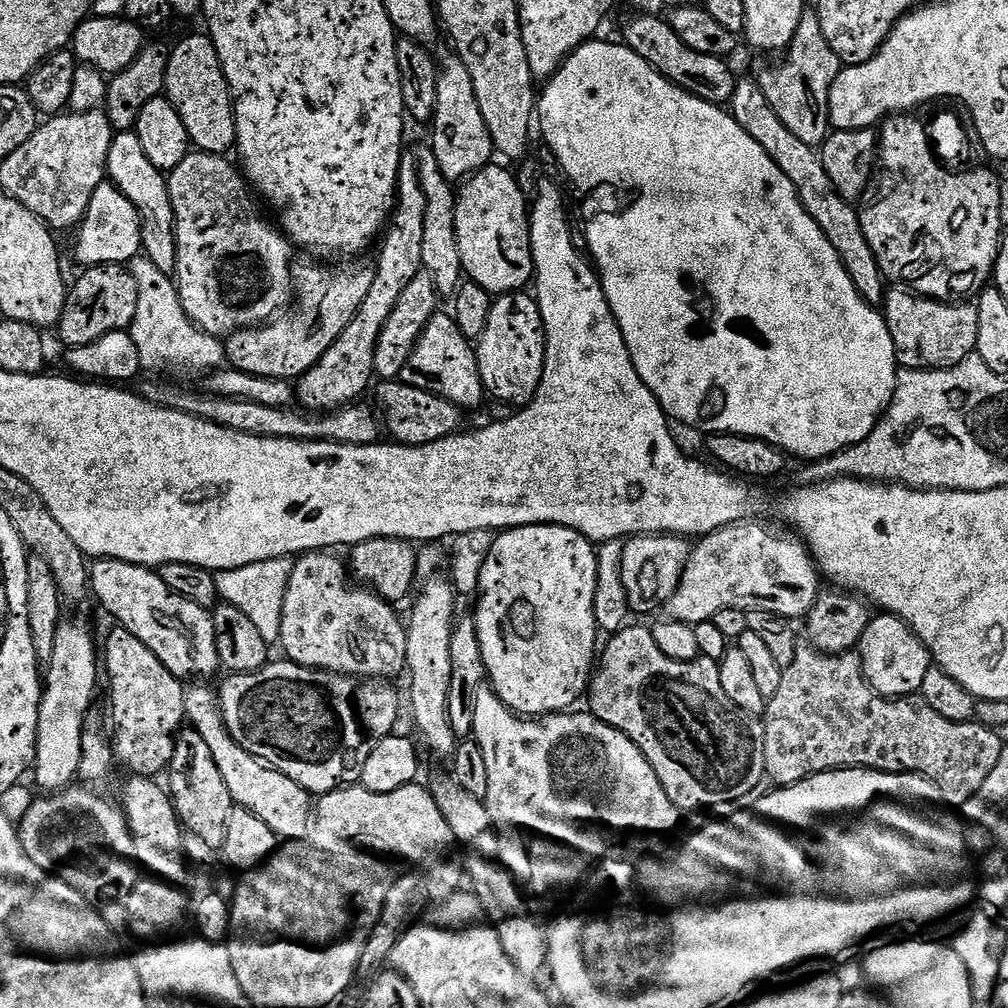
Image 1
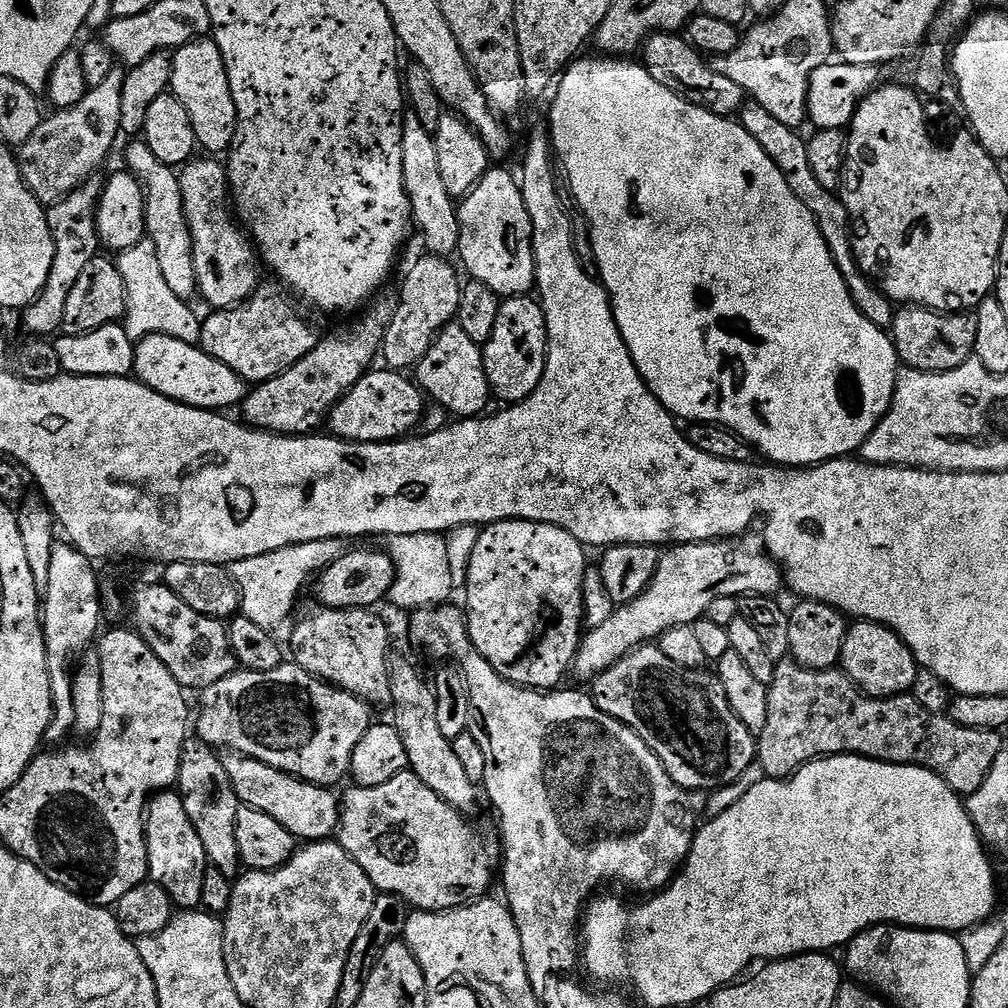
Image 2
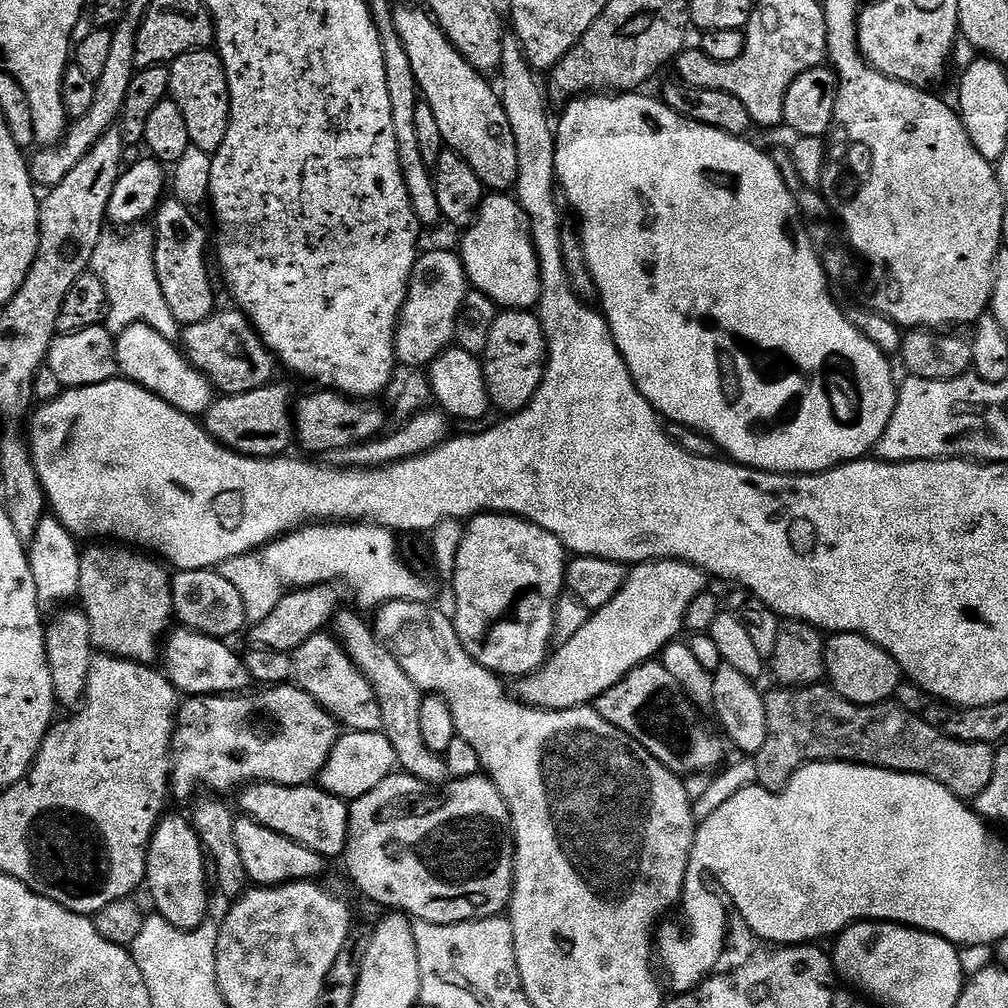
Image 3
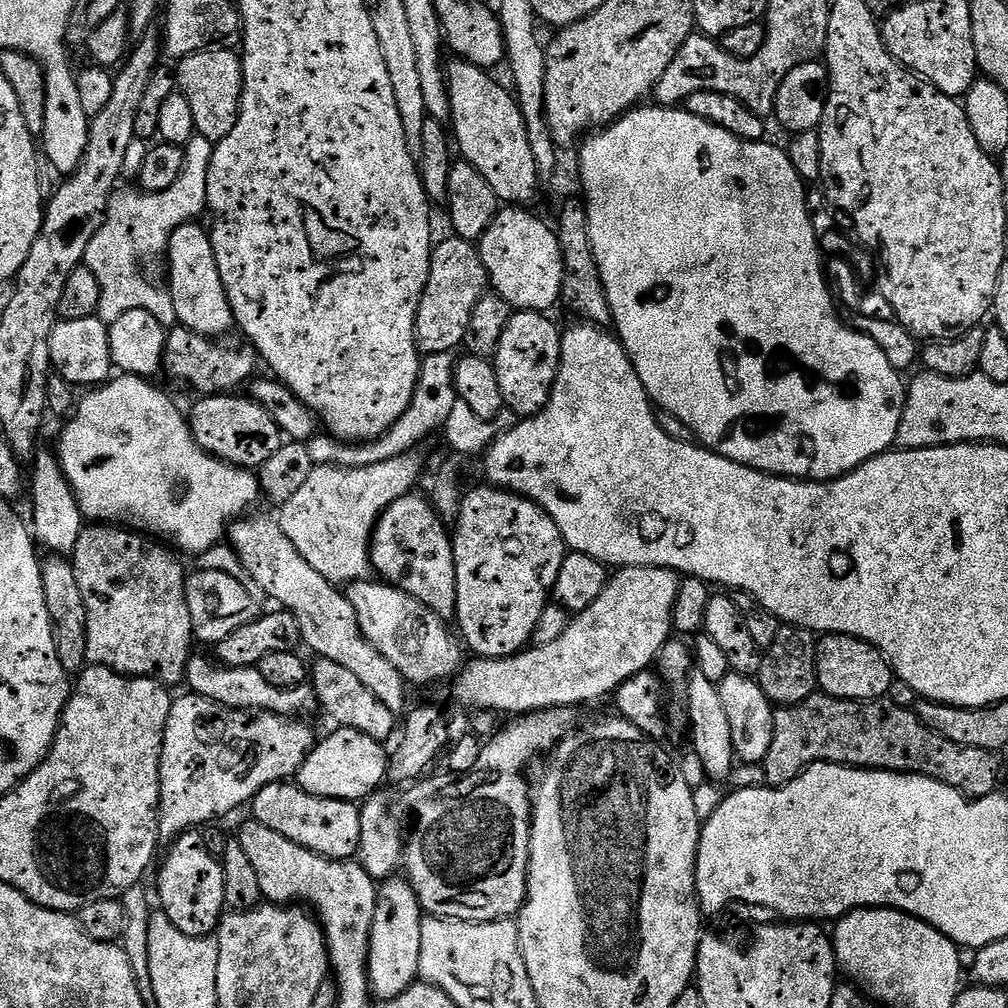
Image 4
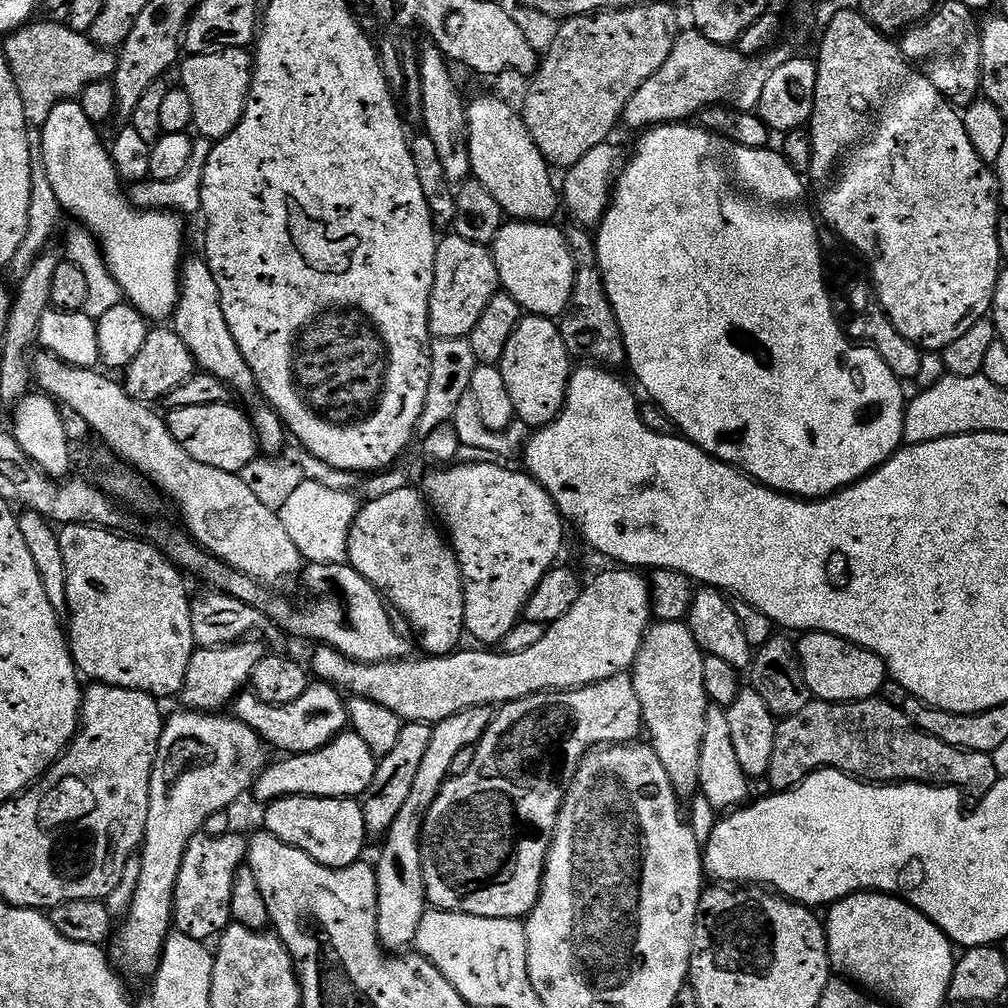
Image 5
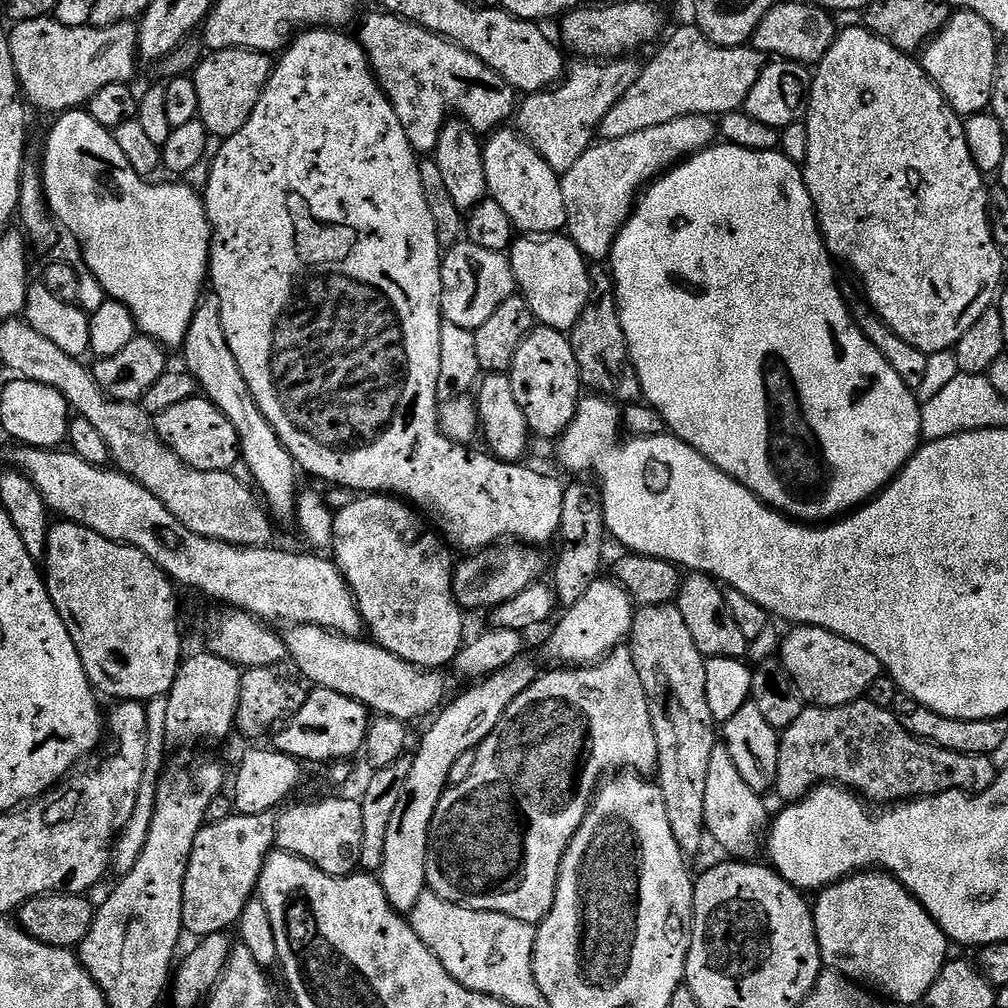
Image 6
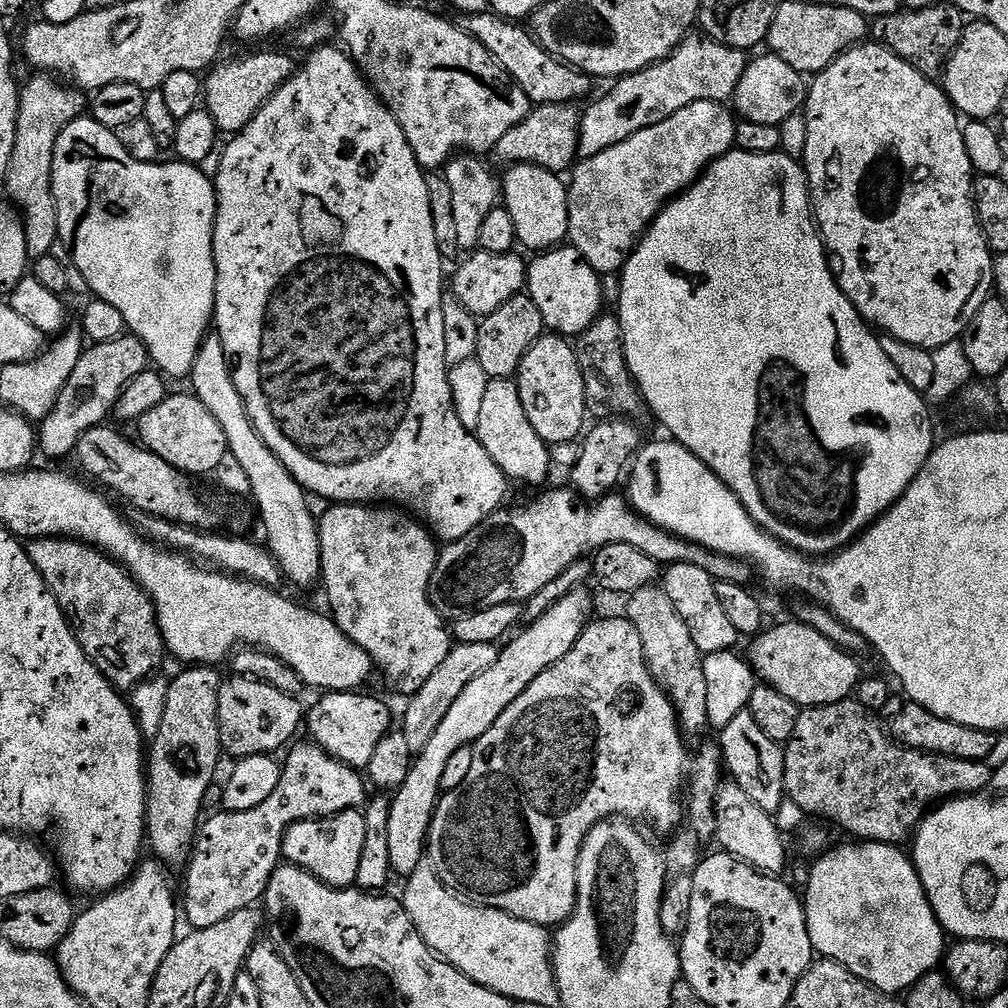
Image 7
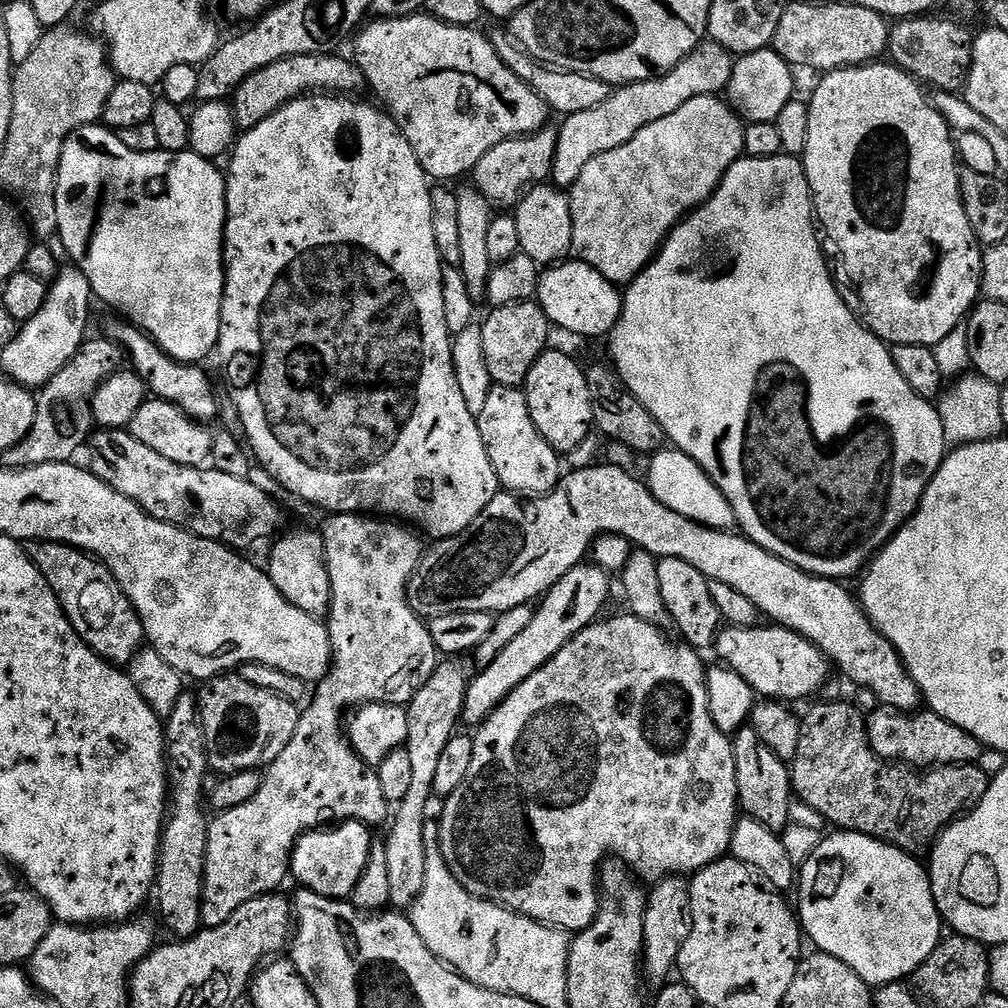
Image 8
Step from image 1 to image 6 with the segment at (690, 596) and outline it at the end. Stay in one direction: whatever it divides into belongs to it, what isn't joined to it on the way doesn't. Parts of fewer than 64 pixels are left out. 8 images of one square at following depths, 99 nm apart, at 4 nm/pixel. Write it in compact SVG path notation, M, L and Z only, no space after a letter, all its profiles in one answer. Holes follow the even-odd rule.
M601 578L586 590L586 595L580 601L574 602L572 608L563 613L564 617L560 621L555 621L556 629L552 632L552 637L548 640L548 656L560 666L587 666L596 664L597 661L608 656L613 649L623 645L632 635L632 613L634 605L632 597L628 595L623 586L616 583L612 578ZM293 624L287 631L283 633L283 637L290 650L290 658L296 664L296 672L309 685L338 690L338 694L346 694L346 698L362 702L373 713L405 722L413 722L412 720L426 716L432 711L435 713L445 703L444 680L439 671L415 668L410 662L398 658L393 652L381 648L375 642L354 636L342 636L339 632L329 632L327 628L319 628L313 624Z

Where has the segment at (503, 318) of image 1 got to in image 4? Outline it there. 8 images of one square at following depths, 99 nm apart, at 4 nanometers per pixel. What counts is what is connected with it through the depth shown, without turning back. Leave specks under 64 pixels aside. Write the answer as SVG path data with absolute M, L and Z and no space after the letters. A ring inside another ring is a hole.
M523 310L513 311L510 322L506 322L506 330L502 330L502 342L498 342L498 350L494 357L494 367L496 369L496 377L498 378L498 386L502 390L502 398L504 399L505 409L510 413L517 412L517 417L531 418L540 413L547 406L549 398L552 396L552 387L556 381L556 375L560 369L560 338L562 335L561 329L556 329L556 324L551 320L551 315L542 312L526 312Z

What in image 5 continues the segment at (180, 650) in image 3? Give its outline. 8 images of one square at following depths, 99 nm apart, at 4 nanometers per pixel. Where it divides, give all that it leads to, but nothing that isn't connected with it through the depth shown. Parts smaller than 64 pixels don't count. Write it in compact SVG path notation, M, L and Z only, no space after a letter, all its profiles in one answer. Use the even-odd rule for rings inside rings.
M323 682L309 683L302 698L289 704L268 704L255 691L245 690L232 701L230 712L235 719L259 734L265 745L277 748L280 754L316 752L349 727L348 705L341 689Z

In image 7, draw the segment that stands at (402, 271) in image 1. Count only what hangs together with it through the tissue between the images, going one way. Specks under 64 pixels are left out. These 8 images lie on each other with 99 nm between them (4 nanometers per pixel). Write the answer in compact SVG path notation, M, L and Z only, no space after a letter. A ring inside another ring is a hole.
M170 394L158 402L154 410L142 414L142 418L135 421L134 428L140 431L138 440L143 447L158 454L162 462L170 462L170 466L189 478L211 477L222 458L228 455L226 434L218 426L214 414L210 414L210 410L206 410L206 406L202 406L202 402L198 402L198 398L191 394Z

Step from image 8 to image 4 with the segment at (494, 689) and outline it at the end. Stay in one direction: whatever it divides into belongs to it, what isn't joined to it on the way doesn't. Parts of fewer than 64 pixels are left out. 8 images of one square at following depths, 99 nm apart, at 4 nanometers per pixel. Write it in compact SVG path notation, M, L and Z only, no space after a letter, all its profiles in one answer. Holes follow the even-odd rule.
M396 874L379 885L368 947L368 983L379 999L392 1000L417 983L422 950L421 919L420 900L408 879Z

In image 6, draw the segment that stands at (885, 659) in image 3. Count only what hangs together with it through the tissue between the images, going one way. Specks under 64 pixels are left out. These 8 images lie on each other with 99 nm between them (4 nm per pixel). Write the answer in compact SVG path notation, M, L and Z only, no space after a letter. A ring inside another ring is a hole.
M796 626L791 631L780 644L778 659L809 705L833 708L867 697L868 688L874 687L876 679L882 676L878 658L844 636L807 626Z

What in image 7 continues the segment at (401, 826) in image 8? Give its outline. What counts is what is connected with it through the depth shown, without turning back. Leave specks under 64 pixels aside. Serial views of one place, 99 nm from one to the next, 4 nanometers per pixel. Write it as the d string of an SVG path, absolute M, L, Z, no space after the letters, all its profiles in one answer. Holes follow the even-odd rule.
M486 642L456 644L450 650L450 654L446 654L442 666L438 666L438 670L434 670L434 674L426 678L426 682L417 692L411 693L409 700L412 701L404 712L402 730L406 734L406 742L410 742L410 750L413 754L420 753L426 746L426 742L430 742L434 730L442 726L442 718L446 718L446 710L454 706L458 694L462 694L462 690L466 690L466 686L470 686L470 682L474 682L478 674L490 670L490 666L494 666L499 657L500 648L496 644Z

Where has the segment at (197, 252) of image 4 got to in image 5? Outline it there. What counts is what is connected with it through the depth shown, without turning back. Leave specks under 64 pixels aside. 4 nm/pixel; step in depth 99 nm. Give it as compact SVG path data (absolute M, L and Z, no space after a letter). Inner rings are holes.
M191 258L183 261L180 270L180 300L176 303L174 327L178 338L186 342L190 354L196 359L196 367L201 372L209 372L214 378L230 386L237 397L240 396L246 409L256 437L260 443L260 451L265 457L281 455L290 436L284 427L280 415L268 405L267 400L256 387L254 370L242 358L242 350L238 350L238 342L234 342L234 334L230 334L230 326L226 326L226 314L222 314L222 294L218 294L218 282L214 282L214 274L210 274L207 260Z

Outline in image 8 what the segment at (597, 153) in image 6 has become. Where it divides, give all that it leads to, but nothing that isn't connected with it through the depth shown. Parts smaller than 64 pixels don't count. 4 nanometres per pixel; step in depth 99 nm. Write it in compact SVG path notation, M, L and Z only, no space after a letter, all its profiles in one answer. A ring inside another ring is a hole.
M719 95L699 96L698 98L690 98L690 102L686 102L686 106L674 110L674 114L670 114L670 118L662 118L658 122L650 122L650 126L638 130L638 134L634 134L634 138L630 138L630 142L618 146L618 150L610 150L606 154L598 154L598 158L591 160L591 162L586 165L586 170L582 170L582 174L578 174L578 182L574 182L570 189L572 225L574 226L572 252L575 253L579 259L586 261L590 266L594 266L594 270L598 270L598 274L602 274L602 278L606 278L612 284L617 286L627 286L631 284L638 273L654 259L664 244L665 238L672 233L673 228L675 228L688 213L700 207L704 201L710 199L714 194L714 190L722 182L724 175L730 170L730 166L734 166L734 162L744 156L745 127L745 121L741 120L740 117L732 111L732 105L721 99Z

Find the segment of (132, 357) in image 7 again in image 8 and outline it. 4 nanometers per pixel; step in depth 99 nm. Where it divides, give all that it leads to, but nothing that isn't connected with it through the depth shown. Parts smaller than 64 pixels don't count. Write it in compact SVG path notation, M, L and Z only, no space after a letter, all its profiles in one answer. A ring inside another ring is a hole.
M107 338L92 339L85 339L84 345L78 350L78 354L74 354L74 358L70 358L70 362L66 366L62 366L62 370L58 370L58 374L54 374L54 378L50 378L50 382L46 382L43 388L39 389L36 396L34 426L30 426L30 434L26 434L26 438L22 438L22 442L18 442L18 446L14 446L10 451L3 453L3 467L33 468L43 464L67 464L75 457L72 455L79 448L81 451L85 447L88 437L94 431L94 421L92 419L94 394L103 380L121 371L123 364L120 363L125 363L126 360L124 351L114 341Z

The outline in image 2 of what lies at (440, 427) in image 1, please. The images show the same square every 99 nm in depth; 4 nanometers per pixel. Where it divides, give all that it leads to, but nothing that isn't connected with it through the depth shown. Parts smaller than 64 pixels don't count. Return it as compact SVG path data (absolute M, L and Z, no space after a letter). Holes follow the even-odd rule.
M370 370L337 402L326 421L331 435L351 444L386 444L405 439L421 427L426 411L425 393L403 371ZM416 428L416 429L415 429Z

